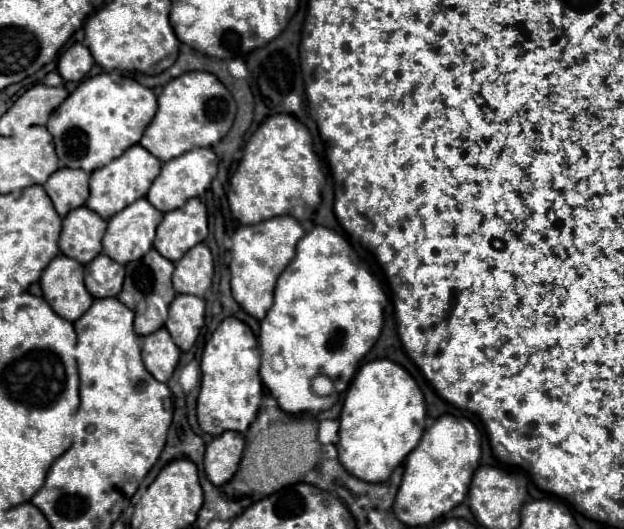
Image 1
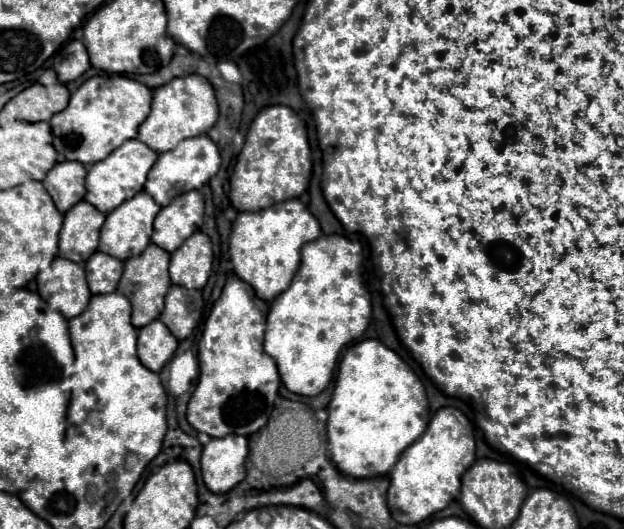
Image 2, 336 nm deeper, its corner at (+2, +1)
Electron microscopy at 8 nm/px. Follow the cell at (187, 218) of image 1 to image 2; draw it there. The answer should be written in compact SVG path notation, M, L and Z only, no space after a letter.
M192 190L182 194L168 206L164 206L154 220L152 242L166 252L174 252L190 238L202 224L204 216L204 198L200 192Z

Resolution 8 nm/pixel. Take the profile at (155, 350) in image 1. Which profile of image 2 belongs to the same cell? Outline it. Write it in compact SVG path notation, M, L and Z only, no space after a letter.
M154 320L138 330L138 358L152 372L160 372L174 356L176 348L178 340L172 338L170 330L160 320Z

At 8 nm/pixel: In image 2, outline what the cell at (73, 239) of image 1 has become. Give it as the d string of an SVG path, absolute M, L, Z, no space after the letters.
M86 200L72 206L72 210L64 214L58 256L84 266L84 262L98 250L98 238L104 220L106 216Z

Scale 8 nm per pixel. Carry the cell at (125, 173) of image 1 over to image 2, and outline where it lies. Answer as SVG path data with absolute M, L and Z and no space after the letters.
M128 140L120 148L116 148L108 158L96 162L86 178L86 200L96 206L102 214L112 212L118 208L124 200L130 200L134 194L138 194L144 188L148 170L154 166L158 160L158 154L150 150L144 142L140 140Z

